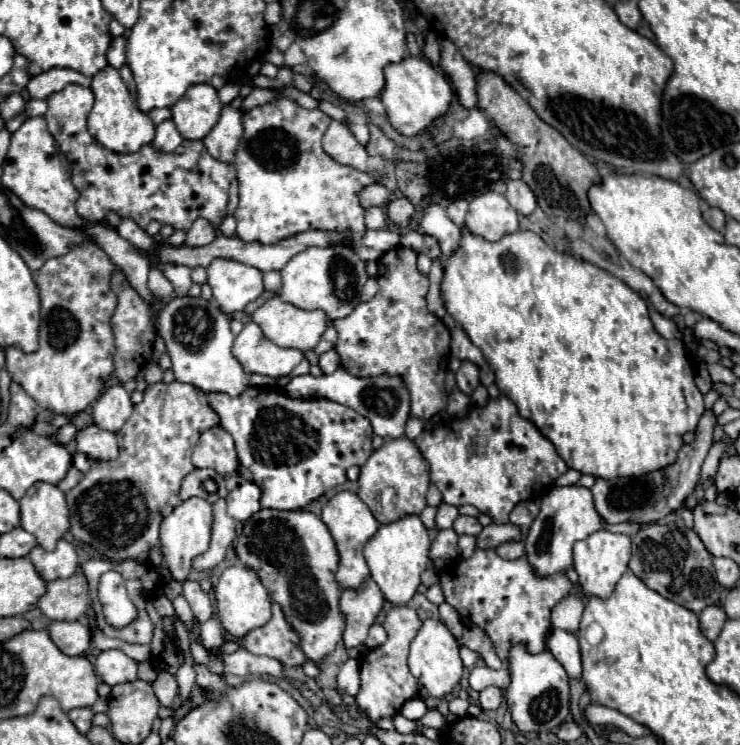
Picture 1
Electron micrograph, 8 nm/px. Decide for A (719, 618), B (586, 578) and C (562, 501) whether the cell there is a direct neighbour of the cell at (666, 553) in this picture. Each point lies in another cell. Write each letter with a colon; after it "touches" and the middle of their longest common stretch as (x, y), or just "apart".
A: touches (708, 605)
B: touches (630, 554)
C: touches (639, 530)

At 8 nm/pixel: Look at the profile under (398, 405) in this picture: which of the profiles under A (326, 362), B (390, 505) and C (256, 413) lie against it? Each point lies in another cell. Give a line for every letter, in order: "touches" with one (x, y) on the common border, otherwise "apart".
A: touches (332, 371)
B: touches (395, 438)
C: touches (333, 401)

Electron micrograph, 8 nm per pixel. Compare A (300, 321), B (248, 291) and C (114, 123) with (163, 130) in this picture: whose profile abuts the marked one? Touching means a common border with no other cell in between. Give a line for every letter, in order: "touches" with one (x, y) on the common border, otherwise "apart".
A: apart
B: apart
C: touches (154, 134)

